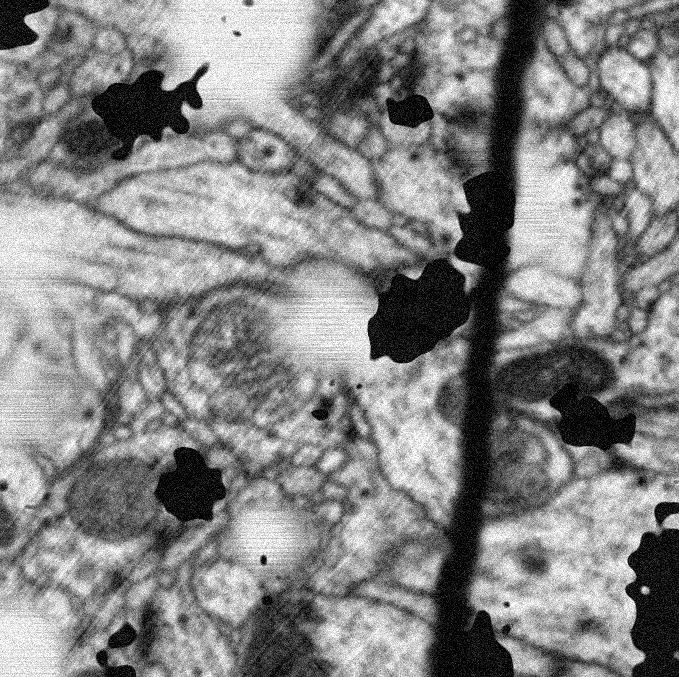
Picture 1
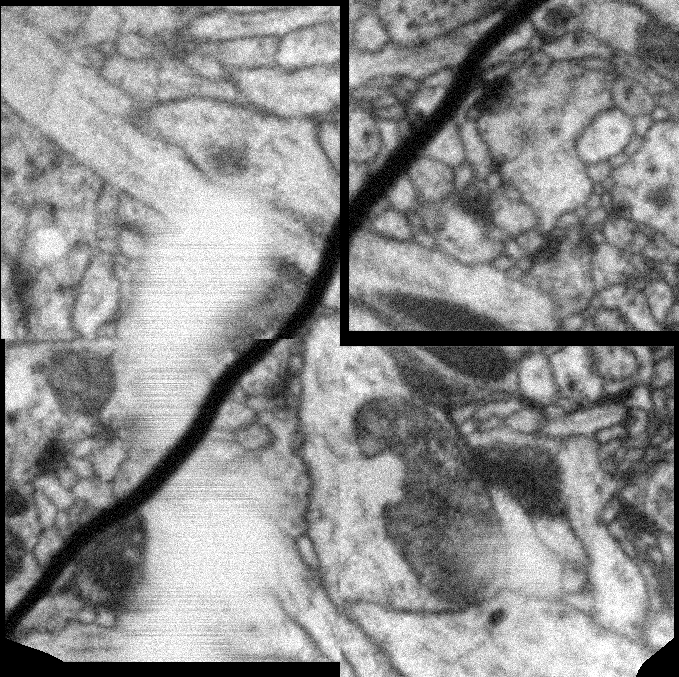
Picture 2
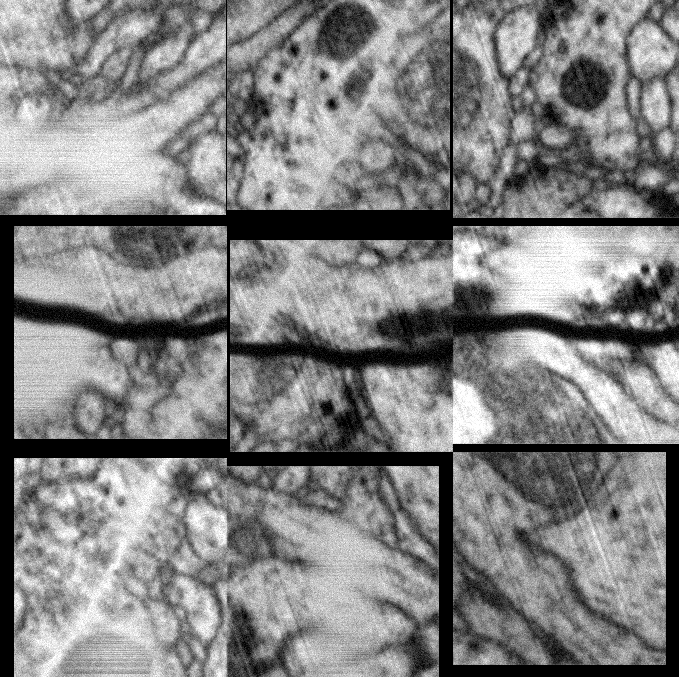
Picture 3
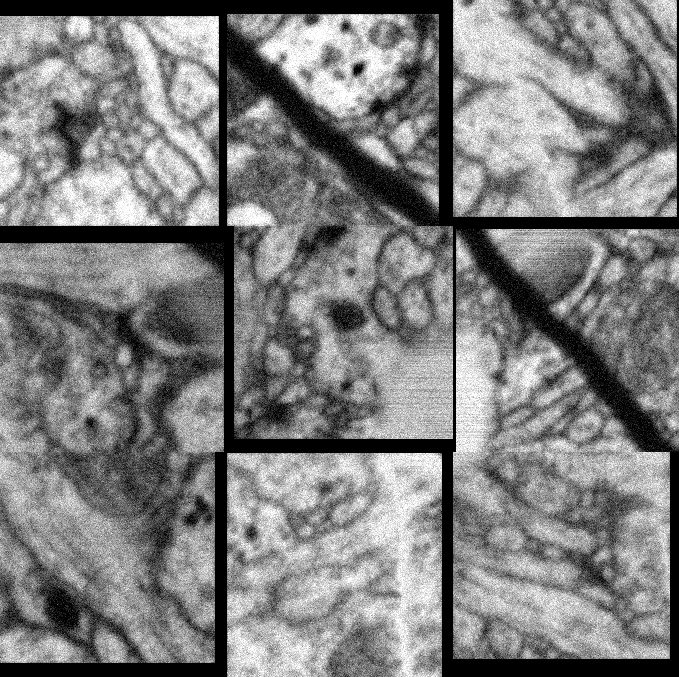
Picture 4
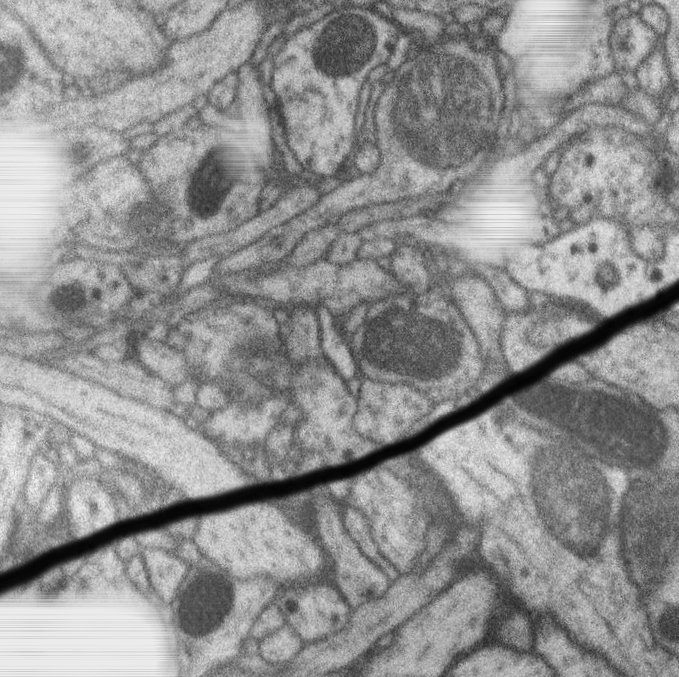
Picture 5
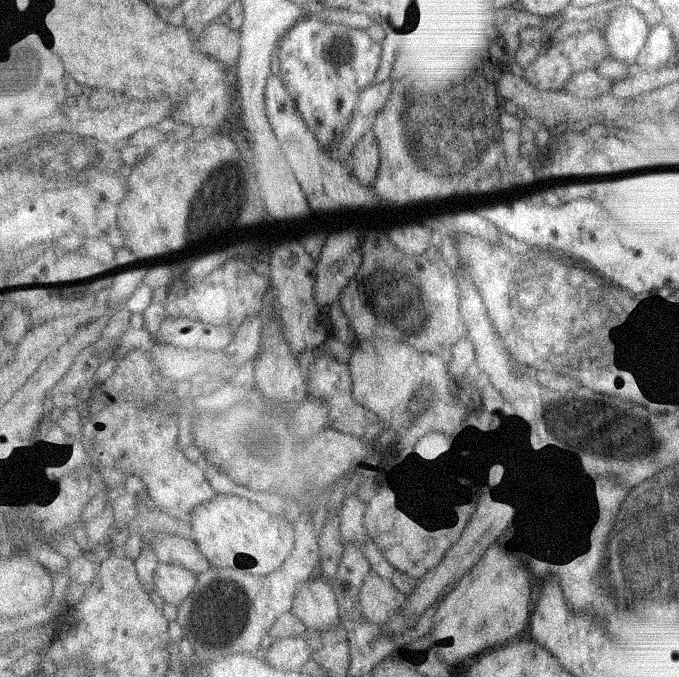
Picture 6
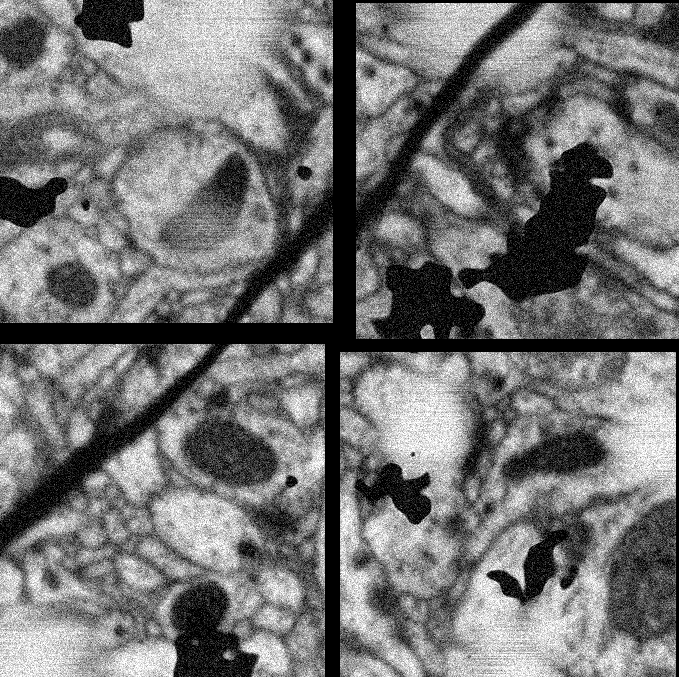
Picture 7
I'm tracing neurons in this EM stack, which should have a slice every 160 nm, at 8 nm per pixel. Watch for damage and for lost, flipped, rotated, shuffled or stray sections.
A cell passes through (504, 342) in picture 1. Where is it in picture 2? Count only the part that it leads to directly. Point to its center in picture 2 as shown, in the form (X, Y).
(588, 422)

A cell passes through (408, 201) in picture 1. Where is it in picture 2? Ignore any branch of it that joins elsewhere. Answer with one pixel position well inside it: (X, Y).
(453, 222)

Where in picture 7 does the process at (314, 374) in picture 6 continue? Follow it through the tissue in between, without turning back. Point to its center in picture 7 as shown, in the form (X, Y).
(355, 429)

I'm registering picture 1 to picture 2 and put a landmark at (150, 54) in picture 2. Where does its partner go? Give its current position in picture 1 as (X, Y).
(40, 153)

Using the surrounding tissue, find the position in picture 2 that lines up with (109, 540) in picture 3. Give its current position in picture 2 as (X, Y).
(57, 420)

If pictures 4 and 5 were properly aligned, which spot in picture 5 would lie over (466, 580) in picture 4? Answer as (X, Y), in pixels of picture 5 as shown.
(16, 378)

